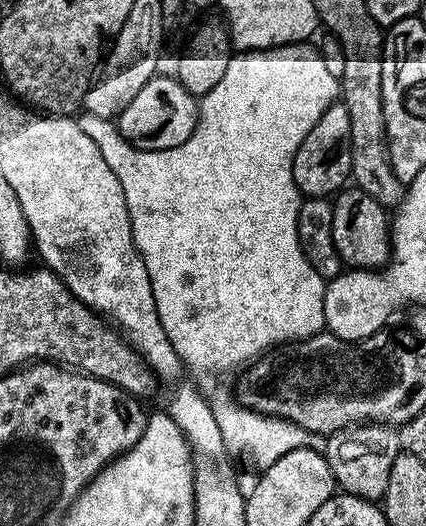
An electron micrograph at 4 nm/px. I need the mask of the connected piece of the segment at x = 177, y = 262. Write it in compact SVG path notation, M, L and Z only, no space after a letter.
M284 45L272 47L261 51L244 51L232 54L229 67L222 74L221 81L210 89L197 103L197 118L195 120L195 132L181 145L164 151L137 151L132 143L126 143L118 133L116 124L109 119L93 117L86 113L80 114L77 121L81 129L101 149L101 157L105 157L105 165L113 169L117 181L121 181L121 193L125 193L125 205L129 209L129 221L135 248L145 261L145 269L149 273L149 281L153 285L153 297L155 308L161 317L161 325L173 345L173 349L179 354L179 359L188 372L196 375L200 388L215 387L209 394L209 402L213 409L213 417L217 417L217 425L221 429L221 437L225 441L228 452L232 456L244 455L253 466L259 467L260 472L267 471L273 461L281 461L285 453L293 453L295 449L311 449L315 451L315 441L321 436L315 431L301 429L301 425L291 423L287 419L280 419L278 415L262 415L260 411L248 411L242 403L236 401L226 391L219 387L226 381L227 375L234 376L242 372L244 368L255 362L256 359L268 354L272 349L282 348L284 345L298 343L301 339L308 339L319 334L325 327L325 282L318 275L317 269L307 260L304 244L298 239L298 211L301 196L297 185L293 181L293 161L301 141L317 125L317 121L329 110L331 104L336 102L341 95L341 83L329 73L325 66L322 54L317 53L311 45Z

